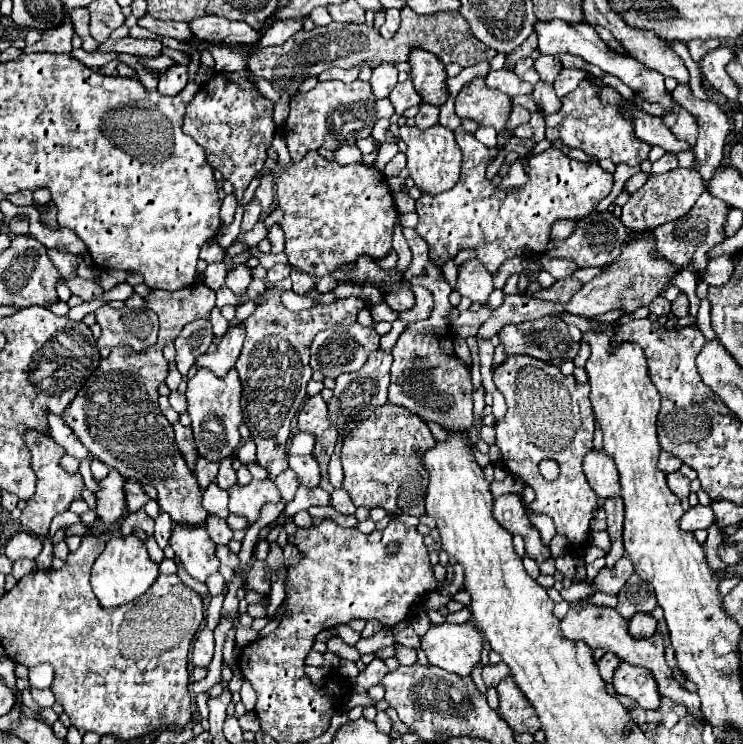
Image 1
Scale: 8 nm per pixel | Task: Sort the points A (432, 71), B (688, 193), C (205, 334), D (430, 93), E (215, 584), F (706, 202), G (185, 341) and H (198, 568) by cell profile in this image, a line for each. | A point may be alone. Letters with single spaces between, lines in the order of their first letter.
A D
B
C G
E
F
H

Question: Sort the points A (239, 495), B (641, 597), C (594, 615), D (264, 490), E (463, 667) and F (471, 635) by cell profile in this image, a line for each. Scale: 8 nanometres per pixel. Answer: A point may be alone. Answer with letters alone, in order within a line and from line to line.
A D
B
C
E F

